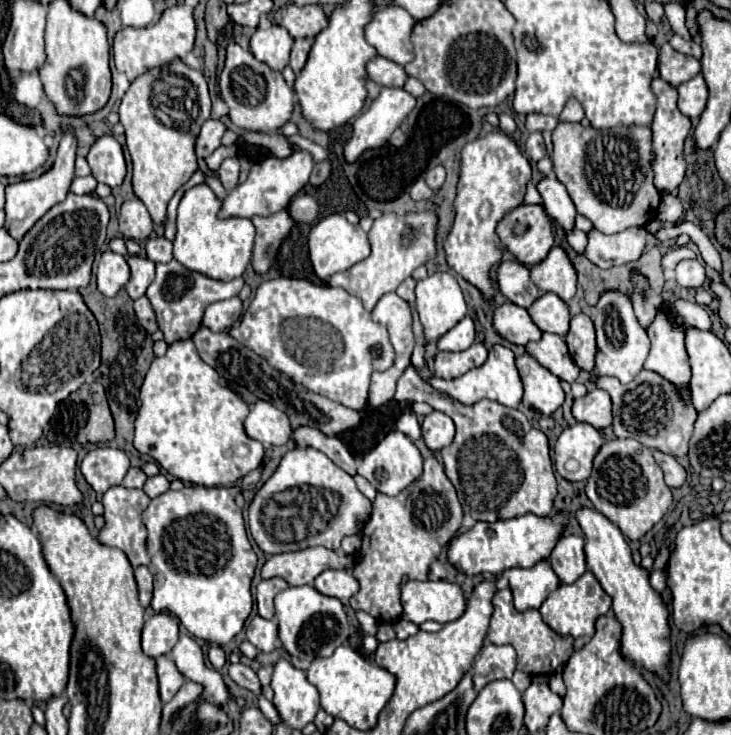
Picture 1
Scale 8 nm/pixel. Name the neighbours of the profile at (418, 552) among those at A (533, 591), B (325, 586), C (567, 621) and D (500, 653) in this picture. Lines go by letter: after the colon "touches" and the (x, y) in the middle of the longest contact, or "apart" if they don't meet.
A: apart
B: touches (357, 582)
C: apart
D: apart

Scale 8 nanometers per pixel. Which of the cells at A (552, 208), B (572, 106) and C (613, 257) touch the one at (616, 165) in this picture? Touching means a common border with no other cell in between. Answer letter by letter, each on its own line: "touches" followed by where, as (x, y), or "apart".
A: touches (567, 192)
B: touches (569, 122)
C: touches (617, 231)

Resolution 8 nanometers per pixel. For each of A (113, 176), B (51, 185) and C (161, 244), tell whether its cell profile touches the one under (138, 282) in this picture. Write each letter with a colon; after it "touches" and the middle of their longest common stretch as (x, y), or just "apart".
A: apart
B: apart
C: touches (149, 259)

